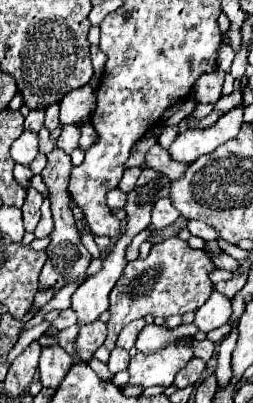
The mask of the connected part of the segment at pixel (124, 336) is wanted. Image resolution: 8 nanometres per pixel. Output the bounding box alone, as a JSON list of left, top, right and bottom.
[116,320,146,350]

